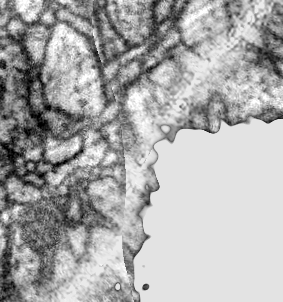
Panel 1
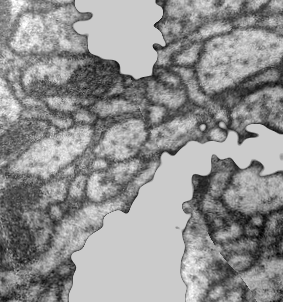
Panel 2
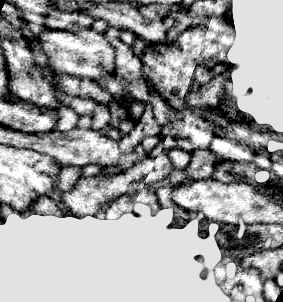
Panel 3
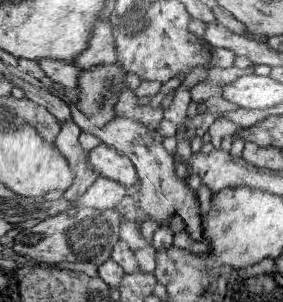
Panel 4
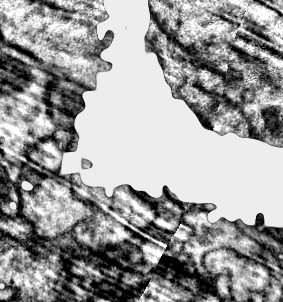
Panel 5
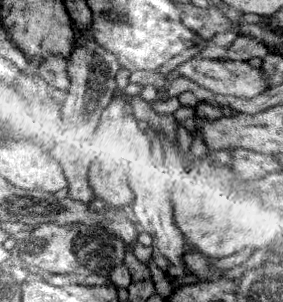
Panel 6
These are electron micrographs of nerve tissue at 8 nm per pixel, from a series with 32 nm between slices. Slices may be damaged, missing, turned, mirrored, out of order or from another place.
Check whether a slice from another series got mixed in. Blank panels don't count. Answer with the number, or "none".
5

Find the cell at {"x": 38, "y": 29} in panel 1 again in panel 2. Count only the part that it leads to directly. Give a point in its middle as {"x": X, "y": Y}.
{"x": 281, "y": 24}

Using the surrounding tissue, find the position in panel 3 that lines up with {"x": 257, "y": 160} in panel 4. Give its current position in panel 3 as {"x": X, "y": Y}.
{"x": 35, "y": 127}

